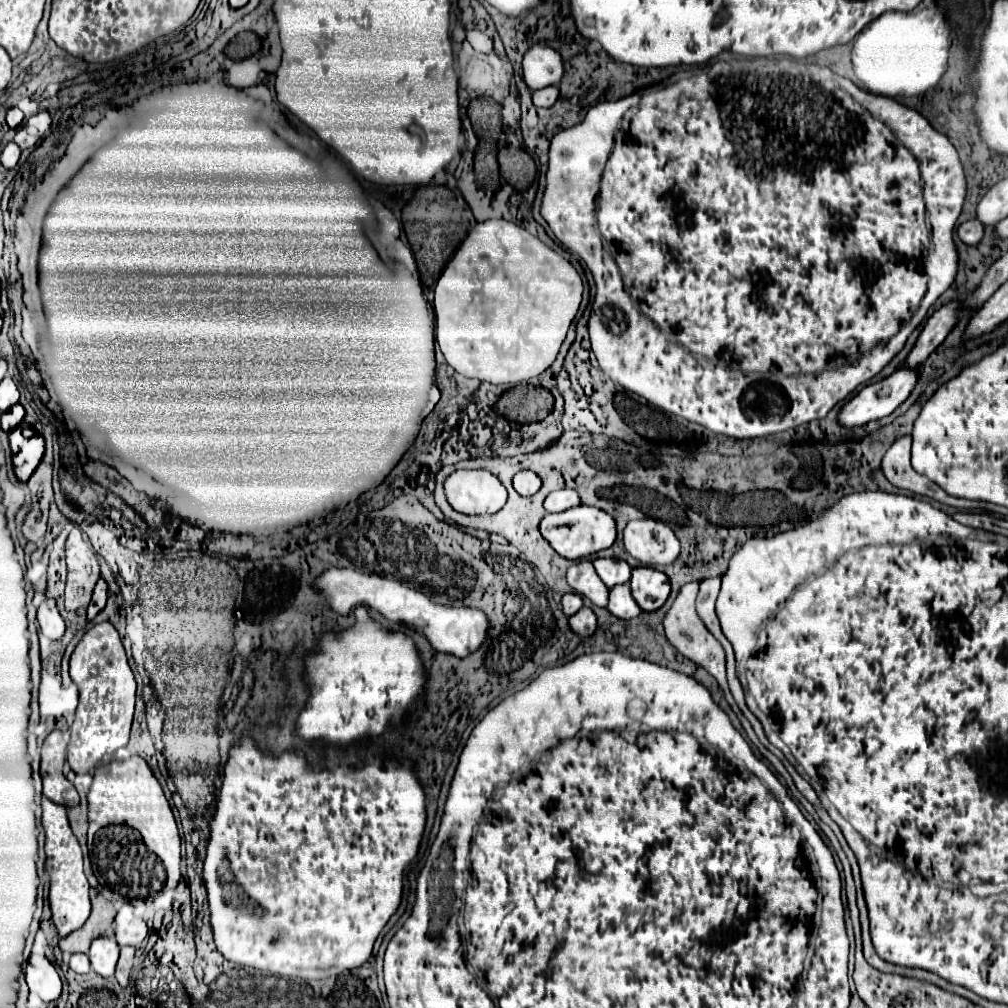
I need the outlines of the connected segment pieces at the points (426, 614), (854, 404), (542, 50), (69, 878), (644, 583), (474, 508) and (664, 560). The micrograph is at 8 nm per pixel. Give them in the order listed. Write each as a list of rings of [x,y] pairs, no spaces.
[[[329,569],[317,579],[317,587],[327,595],[327,601],[333,611],[347,615],[355,605],[365,603],[371,609],[379,611],[385,619],[393,623],[405,623],[411,629],[417,629],[423,633],[429,643],[441,651],[441,653],[451,653],[457,657],[467,657],[475,653],[483,641],[489,635],[491,623],[483,611],[473,609],[473,607],[447,607],[433,603],[427,595],[421,591],[415,591],[395,579],[387,579],[381,575],[367,575],[355,569]]]
[[[901,367],[883,381],[863,387],[839,409],[839,425],[853,429],[891,415],[909,397],[911,389],[917,383],[917,377],[919,371],[907,371]]]
[[[545,45],[529,47],[523,55],[523,77],[529,89],[559,85],[563,77],[563,61],[559,53]]]
[[[41,799],[41,825],[45,829],[45,869],[49,871],[51,877],[51,891],[49,891],[49,903],[51,903],[51,913],[53,921],[57,925],[57,931],[61,937],[77,931],[83,927],[83,923],[91,915],[91,899],[89,899],[89,881],[83,873],[83,855],[81,847],[69,827],[67,821],[67,811],[63,805],[57,805],[49,799]]]
[[[635,567],[629,585],[641,611],[657,611],[665,605],[671,593],[669,577],[651,567]]]
[[[483,469],[453,471],[445,477],[447,503],[463,515],[497,513],[507,501],[501,481]]]
[[[653,519],[629,521],[623,531],[623,545],[631,557],[645,565],[669,565],[679,555],[679,539],[667,523],[653,523]]]

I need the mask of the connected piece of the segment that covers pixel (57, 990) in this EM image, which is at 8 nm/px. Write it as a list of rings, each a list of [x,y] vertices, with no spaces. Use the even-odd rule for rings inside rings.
[[[31,953],[25,977],[29,991],[37,993],[43,1001],[55,1001],[61,995],[61,979],[55,965],[43,953]]]

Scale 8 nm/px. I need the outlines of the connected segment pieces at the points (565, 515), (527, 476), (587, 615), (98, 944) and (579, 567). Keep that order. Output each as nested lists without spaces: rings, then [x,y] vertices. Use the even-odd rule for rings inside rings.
[[[579,505],[561,513],[549,513],[541,521],[541,535],[547,539],[547,543],[565,559],[581,559],[589,557],[601,549],[607,549],[615,541],[615,521],[609,513],[589,507],[589,505]]]
[[[519,471],[513,477],[513,489],[523,497],[531,497],[541,489],[541,479],[533,471]]]
[[[583,607],[581,611],[577,611],[575,615],[569,617],[569,627],[579,637],[591,637],[595,633],[595,629],[597,629],[597,617],[595,617],[595,613],[591,609]]]
[[[99,937],[95,939],[95,943],[91,943],[91,949],[89,949],[91,967],[101,977],[111,977],[115,973],[119,953],[120,947],[115,943],[113,937]]]
[[[581,559],[581,561],[573,563],[567,571],[567,583],[575,589],[575,593],[591,599],[593,605],[597,605],[597,607],[607,605],[609,589],[603,585],[599,575],[595,573],[591,559]]]

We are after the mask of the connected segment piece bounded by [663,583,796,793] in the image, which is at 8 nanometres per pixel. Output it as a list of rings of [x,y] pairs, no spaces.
[[[687,583],[687,585],[685,585],[681,591],[679,591],[679,595],[677,595],[675,603],[671,605],[671,609],[669,609],[669,613],[667,613],[665,621],[663,621],[665,635],[667,635],[669,643],[671,643],[671,645],[673,645],[673,647],[675,647],[675,649],[677,649],[677,651],[683,655],[683,657],[691,659],[693,663],[697,663],[699,667],[703,667],[707,673],[711,673],[711,675],[717,679],[719,687],[721,687],[726,701],[740,720],[749,741],[758,748],[761,755],[763,755],[763,757],[771,764],[771,766],[775,768],[776,772],[784,778],[786,786],[790,792],[796,793],[795,784],[785,766],[773,753],[771,753],[760,743],[750,722],[743,715],[731,694],[729,685],[727,685],[727,673],[725,673],[725,651],[723,651],[723,647],[721,647],[721,643],[719,643],[719,641],[717,641],[717,639],[715,639],[715,637],[709,633],[709,629],[703,625],[703,621],[699,619],[699,615],[697,615],[697,611],[695,611],[695,599],[697,599],[697,593],[699,593],[699,583]]]

